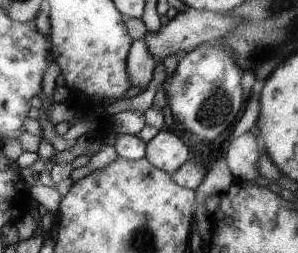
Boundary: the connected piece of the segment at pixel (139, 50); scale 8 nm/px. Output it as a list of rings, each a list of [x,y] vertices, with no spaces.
[[[144,37],[140,40],[134,41],[133,50],[130,50],[128,61],[126,66],[128,67],[130,82],[132,86],[140,86],[146,90],[152,76],[154,76],[154,69],[158,62],[152,58]]]

